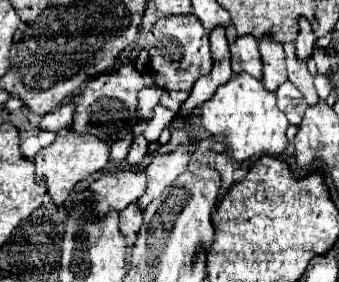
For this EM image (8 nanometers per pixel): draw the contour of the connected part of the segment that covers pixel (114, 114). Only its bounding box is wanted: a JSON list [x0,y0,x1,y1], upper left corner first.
[69,62,145,144]

